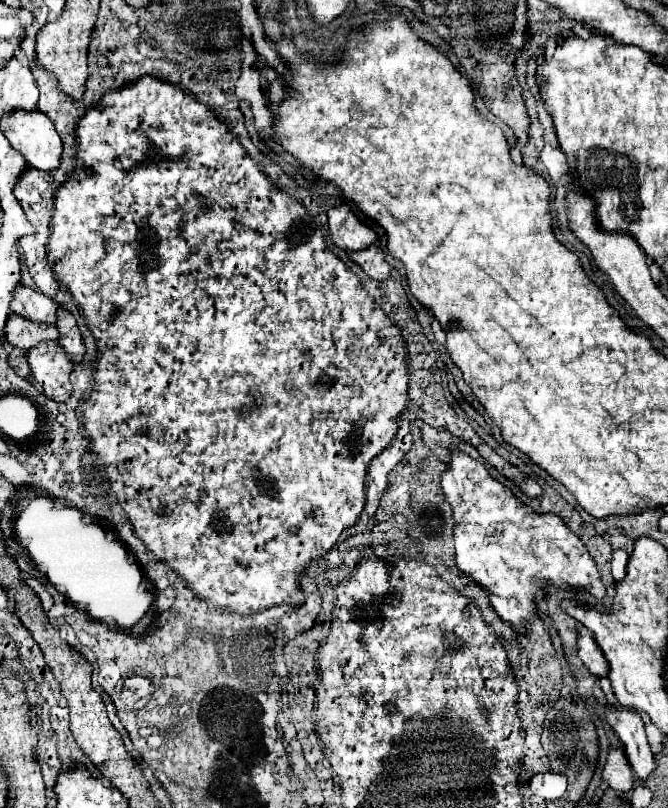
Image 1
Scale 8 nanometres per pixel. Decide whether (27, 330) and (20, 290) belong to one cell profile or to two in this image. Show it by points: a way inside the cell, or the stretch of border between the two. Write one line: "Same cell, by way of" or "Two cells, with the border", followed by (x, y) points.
Two cells, with the border (12, 312), (18, 313), (18, 316), (27, 317), (28, 320), (40, 321), (42, 324), (56, 324)

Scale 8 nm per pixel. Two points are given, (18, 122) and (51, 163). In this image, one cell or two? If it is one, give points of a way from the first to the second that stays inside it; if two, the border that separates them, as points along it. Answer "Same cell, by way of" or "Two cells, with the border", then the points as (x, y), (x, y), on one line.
Same cell, by way of (43, 149)

